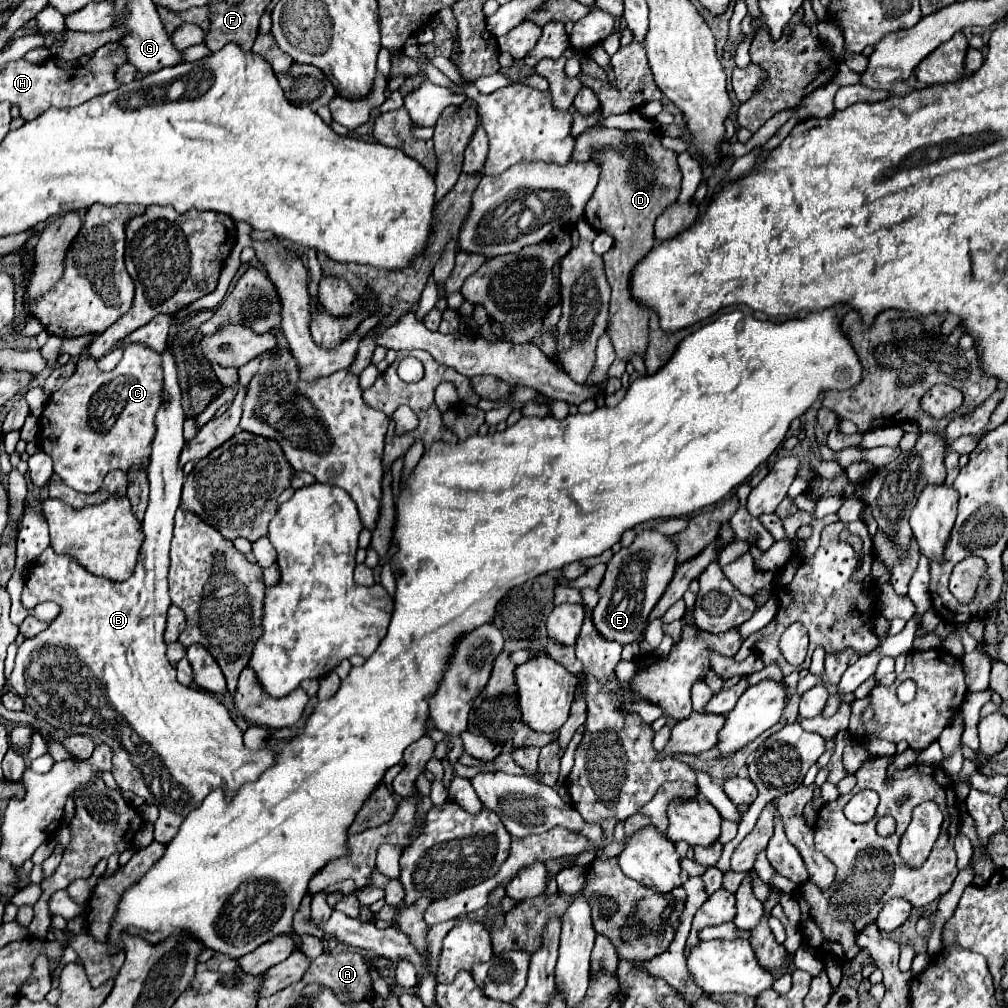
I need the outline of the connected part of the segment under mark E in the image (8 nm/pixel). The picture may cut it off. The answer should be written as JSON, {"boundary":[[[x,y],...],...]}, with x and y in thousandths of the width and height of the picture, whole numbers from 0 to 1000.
{"boundary":[[[643,525],[635,527],[625,543],[609,549],[593,582],[595,596],[587,604],[587,618],[601,636],[627,638],[637,634],[649,600],[655,596],[663,578],[667,576],[667,568],[671,563],[669,555],[671,543],[661,535],[661,531]]]}

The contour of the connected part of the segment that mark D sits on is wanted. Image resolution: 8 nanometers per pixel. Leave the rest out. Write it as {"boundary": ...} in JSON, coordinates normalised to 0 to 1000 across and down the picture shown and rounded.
{"boundary":[[[625,130],[621,146],[617,150],[599,148],[587,158],[595,160],[597,172],[589,193],[581,203],[581,219],[593,231],[603,231],[609,237],[605,249],[599,251],[601,277],[607,285],[605,299],[605,336],[611,346],[611,354],[623,358],[627,350],[637,352],[643,336],[643,307],[627,295],[627,267],[649,245],[649,219],[661,209],[675,191],[677,172],[671,162],[671,152],[655,144],[655,132]]]}

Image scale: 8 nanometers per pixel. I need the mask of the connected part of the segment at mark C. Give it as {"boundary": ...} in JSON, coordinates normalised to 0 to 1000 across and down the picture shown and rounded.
{"boundary":[[[131,340],[123,346],[119,360],[109,368],[101,370],[93,356],[77,358],[73,372],[50,392],[46,404],[40,413],[40,443],[46,447],[54,459],[60,475],[81,489],[95,489],[101,481],[101,475],[107,467],[119,465],[127,467],[129,463],[147,461],[149,441],[153,434],[153,412],[161,398],[161,368],[159,352],[147,346],[141,340]]]}

